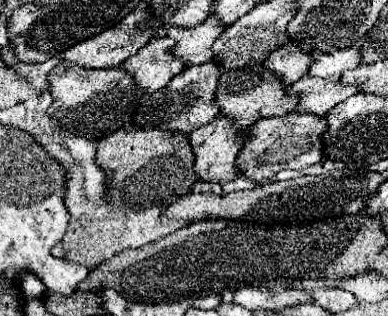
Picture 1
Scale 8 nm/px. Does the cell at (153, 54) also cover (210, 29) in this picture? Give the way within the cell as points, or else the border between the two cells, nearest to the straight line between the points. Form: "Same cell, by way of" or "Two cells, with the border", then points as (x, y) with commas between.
Two cells, with the border (158, 37), (170, 36), (172, 39), (175, 39), (175, 47), (171, 48), (171, 54), (173, 54), (175, 58), (184, 60), (183, 70)

